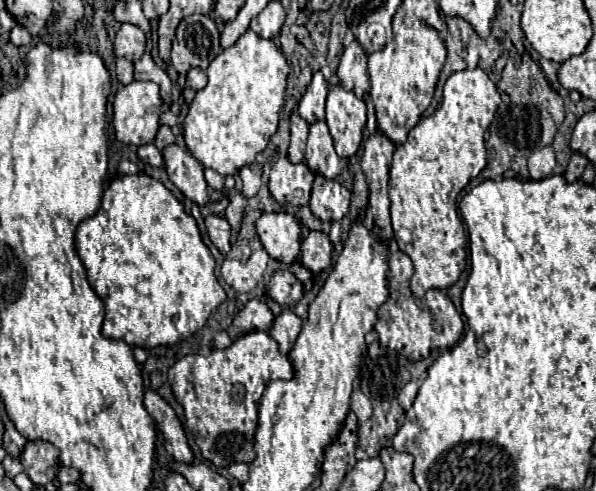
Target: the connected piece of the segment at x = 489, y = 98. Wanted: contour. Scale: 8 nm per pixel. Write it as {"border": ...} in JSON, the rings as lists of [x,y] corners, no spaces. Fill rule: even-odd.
{"border":[[[480,67],[456,71],[444,85],[442,105],[430,117],[420,119],[408,133],[408,141],[394,151],[388,187],[392,227],[398,242],[410,244],[402,245],[402,251],[414,263],[410,283],[414,297],[422,297],[428,289],[448,289],[466,265],[468,239],[456,211],[456,199],[470,179],[486,167],[484,133],[498,105],[500,93]]]}

